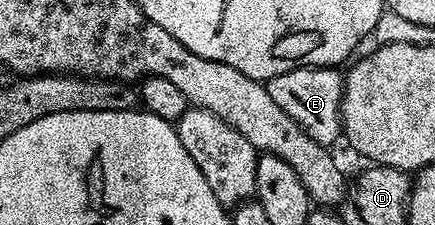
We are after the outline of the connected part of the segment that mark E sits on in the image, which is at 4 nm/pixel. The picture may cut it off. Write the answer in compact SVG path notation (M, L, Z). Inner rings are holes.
M302 66L289 72L281 72L281 76L273 76L265 83L269 96L273 96L273 101L287 115L293 116L293 120L297 120L297 124L301 124L301 128L305 128L305 132L313 136L313 140L328 148L334 147L333 144L338 138L340 141L343 129L345 78L342 73L338 74L339 72L330 66Z

